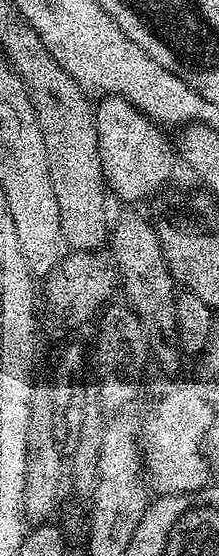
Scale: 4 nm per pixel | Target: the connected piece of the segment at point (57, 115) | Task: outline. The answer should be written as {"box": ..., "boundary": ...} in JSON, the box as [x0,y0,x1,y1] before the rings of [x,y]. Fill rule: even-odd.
{"box":[26,48,108,252],"boundary":[[[44,48],[44,66],[42,70],[34,70],[34,84],[26,90],[27,96],[30,98],[32,108],[36,112],[36,120],[40,124],[40,132],[44,136],[44,152],[48,152],[48,176],[52,180],[52,192],[56,192],[56,204],[60,208],[60,228],[62,229],[62,241],[71,251],[89,251],[96,252],[104,246],[108,238],[108,224],[106,226],[106,198],[102,193],[107,193],[107,183],[103,179],[101,166],[101,152],[98,150],[97,128],[95,126],[95,111],[92,109],[92,102],[89,102],[87,91],[76,84],[76,80],[72,80],[72,76],[68,76],[68,72],[64,72],[64,68],[60,68],[60,64],[56,64],[56,60],[48,52],[48,48]]]}

